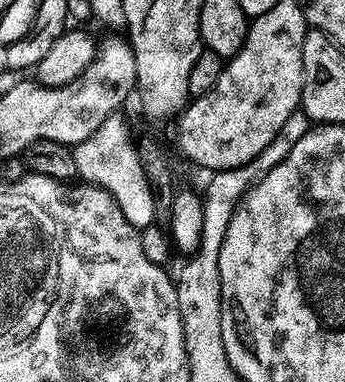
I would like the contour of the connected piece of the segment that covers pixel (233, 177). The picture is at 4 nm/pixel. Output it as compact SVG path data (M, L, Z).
M294 110L288 120L284 120L284 128L276 132L272 144L260 152L246 166L231 170L215 170L209 175L210 183L206 186L202 198L204 212L203 236L200 246L194 254L185 259L182 271L176 274L178 287L178 303L180 304L180 320L186 318L222 318L222 289L220 288L220 248L224 244L224 236L228 232L228 224L232 220L234 210L238 207L247 190L276 164L280 164L292 152L296 140L304 136L312 128L310 117L301 110Z

